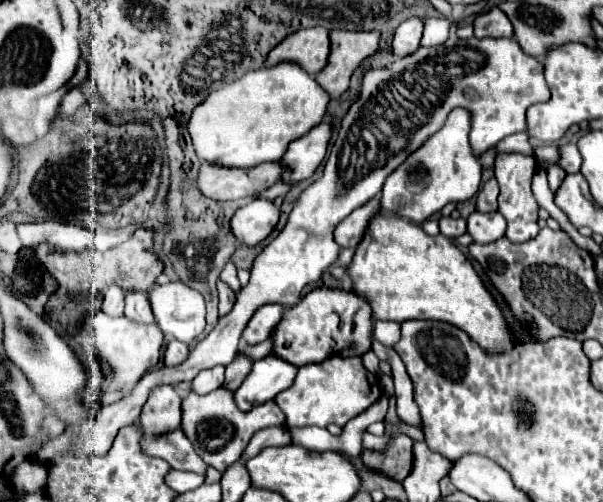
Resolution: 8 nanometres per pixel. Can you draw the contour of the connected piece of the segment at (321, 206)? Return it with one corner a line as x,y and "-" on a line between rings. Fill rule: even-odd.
470,37
466,41
462,39
449,39
444,45
430,51
432,63
420,63
422,59
428,61
428,51
416,51
410,55
410,59
404,59
402,63
392,63
392,69
368,69
372,71
372,85
364,85
360,99
348,109
348,113
342,117
338,139
332,145
330,157
324,165
324,175
312,183
298,199
298,205
292,209
290,219
286,227
280,231
280,235
256,257
252,267
250,283
238,291
238,299
234,303
234,309
220,317
214,331
202,339
194,351
188,355
186,361
182,361
176,367
162,367
160,371
146,373
132,395
100,407
100,411
94,413
92,419
88,419
82,425
66,429
56,439
50,439
42,451
38,451
40,461
52,461
60,455
106,455
106,451
112,447
114,437
118,431
126,425
136,423
140,415
140,407
146,401
146,395
158,385
158,383
170,383
176,385
180,381
192,381
200,369
208,369
214,365
228,365
234,361
238,351
240,335
254,315
254,311
260,305
266,303
282,303
282,305
294,305
300,299
300,293
306,285
316,283
322,277
322,271
330,267
340,247
334,243
332,231
336,225
346,219
356,207
362,207
370,199
374,199
390,175
390,171
398,169
410,153
420,149
428,137
432,137
448,119
448,113
456,107
464,107
470,111
472,129
470,129
470,147
474,157
480,157
484,151
494,147
500,139
524,131
526,123
526,109
532,103
550,99
550,91
546,87
542,65
536,57
530,57
522,53
516,39
476,39
-
416,71
422,75
418,83
412,79
404,79
404,73
-
368,117
368,135
364,139
364,133
358,141
366,141
362,147
356,143
352,147
348,143
348,133
358,121
366,121

